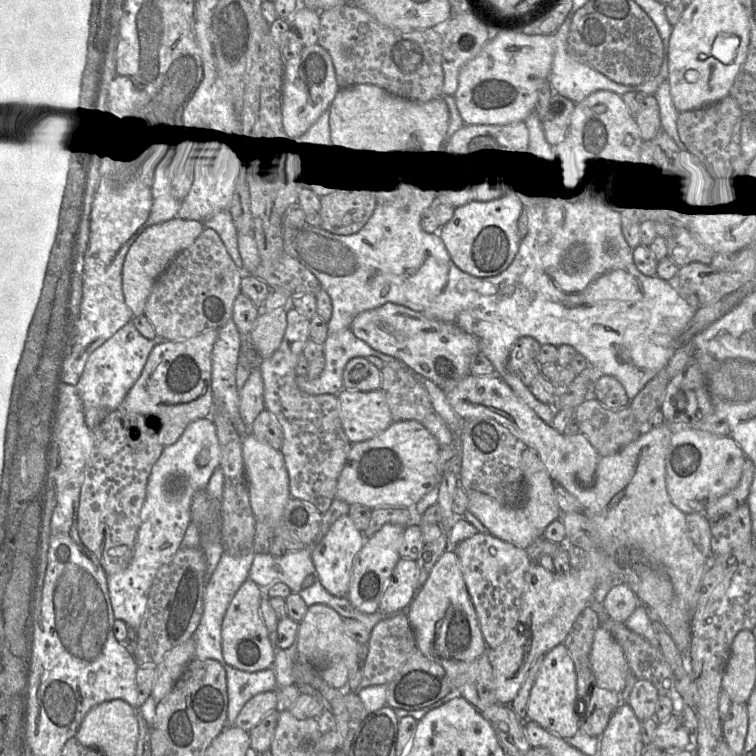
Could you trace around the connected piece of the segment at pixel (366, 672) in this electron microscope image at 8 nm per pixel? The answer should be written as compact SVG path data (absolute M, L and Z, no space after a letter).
M400 611L393 615L387 615L379 621L370 631L370 637L365 647L366 657L358 689L379 684L386 686L416 647L414 632L406 612Z

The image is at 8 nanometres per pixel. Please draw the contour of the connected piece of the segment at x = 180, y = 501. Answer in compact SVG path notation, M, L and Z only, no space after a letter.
M206 417L189 423L174 444L164 447L153 465L146 487L145 503L141 509L133 557L124 571L108 576L114 615L134 630L141 623L149 590L159 568L182 548L191 524L193 496L206 490L213 473L220 468L220 460L221 449L216 426L210 417Z

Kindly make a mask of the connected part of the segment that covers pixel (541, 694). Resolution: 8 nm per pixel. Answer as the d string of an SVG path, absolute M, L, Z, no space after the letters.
M561 643L540 659L540 667L527 705L527 719L536 722L546 730L564 739L571 738L580 730L575 709L576 696L577 676L575 665L565 644Z

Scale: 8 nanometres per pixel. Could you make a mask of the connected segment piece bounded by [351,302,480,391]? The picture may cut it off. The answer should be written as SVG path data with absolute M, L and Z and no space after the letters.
M393 302L356 315L351 330L373 349L402 361L443 391L453 389L470 374L471 360L480 352L477 338L457 325Z

